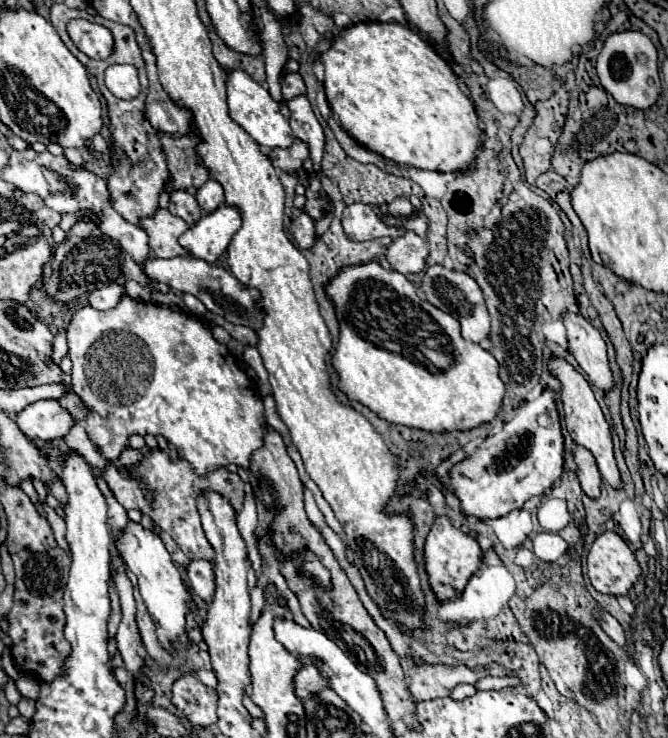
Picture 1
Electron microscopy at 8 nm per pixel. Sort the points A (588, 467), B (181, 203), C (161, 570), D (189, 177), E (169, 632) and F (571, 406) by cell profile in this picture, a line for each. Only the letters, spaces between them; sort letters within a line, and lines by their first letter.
A
B
C E
D
F

